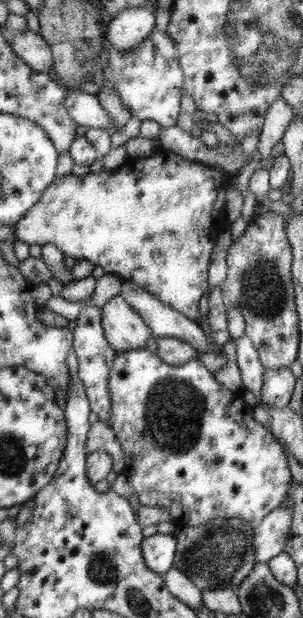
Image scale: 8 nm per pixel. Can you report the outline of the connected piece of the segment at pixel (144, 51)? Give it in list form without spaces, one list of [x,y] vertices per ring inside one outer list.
[[[155,28],[134,51],[118,51],[109,42],[105,42],[101,54],[91,63],[89,78],[90,82],[100,85],[99,91],[102,88],[115,89],[122,98],[123,104],[131,111],[131,115],[138,117],[141,121],[154,120],[163,127],[176,126],[180,111],[180,97],[185,93],[184,74],[177,62],[175,43],[170,39],[167,31],[161,32]]]

